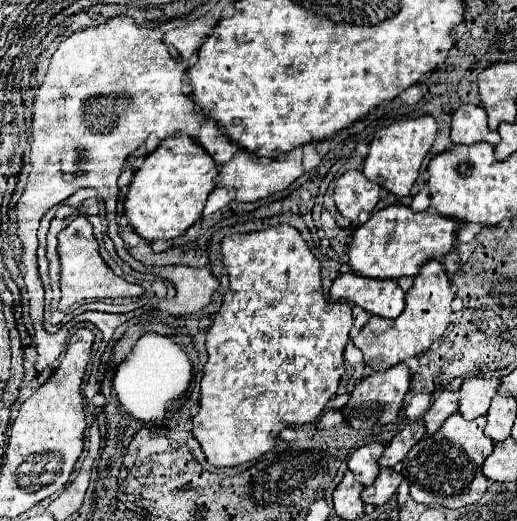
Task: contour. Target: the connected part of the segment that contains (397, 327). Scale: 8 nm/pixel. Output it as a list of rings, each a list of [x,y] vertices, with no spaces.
[[[428,259],[418,275],[414,277],[414,285],[406,293],[406,309],[396,319],[382,319],[372,315],[362,331],[352,339],[354,345],[364,353],[364,363],[374,371],[386,371],[408,357],[420,355],[430,349],[430,345],[440,339],[450,325],[452,315],[452,299],[454,293],[450,289],[450,281],[438,259]]]

